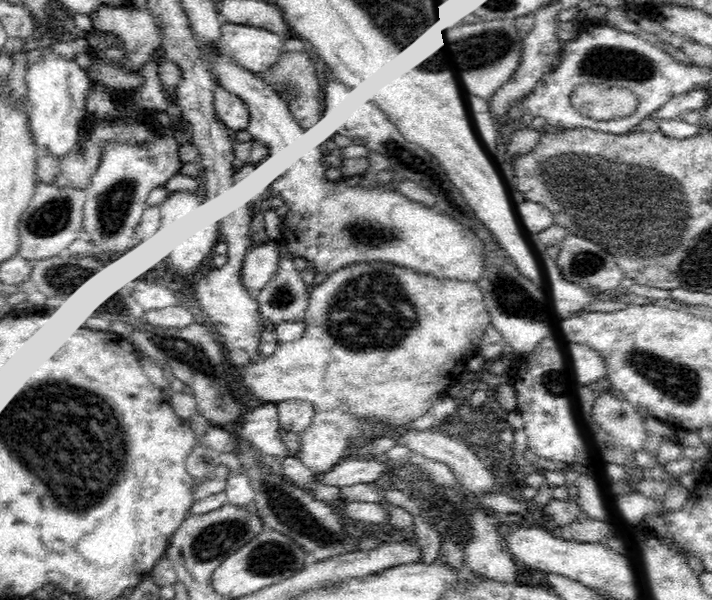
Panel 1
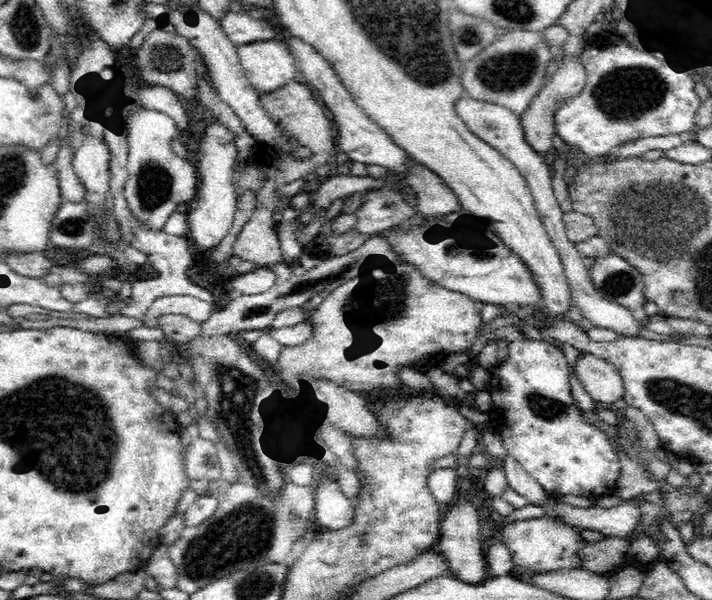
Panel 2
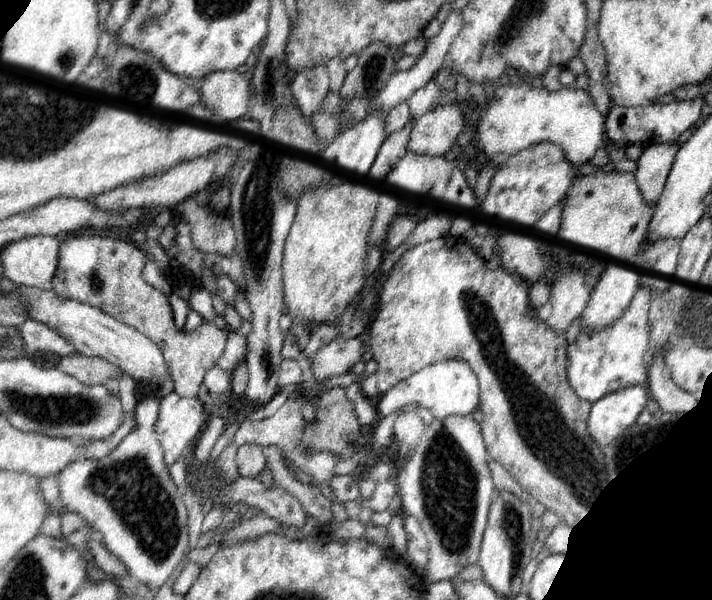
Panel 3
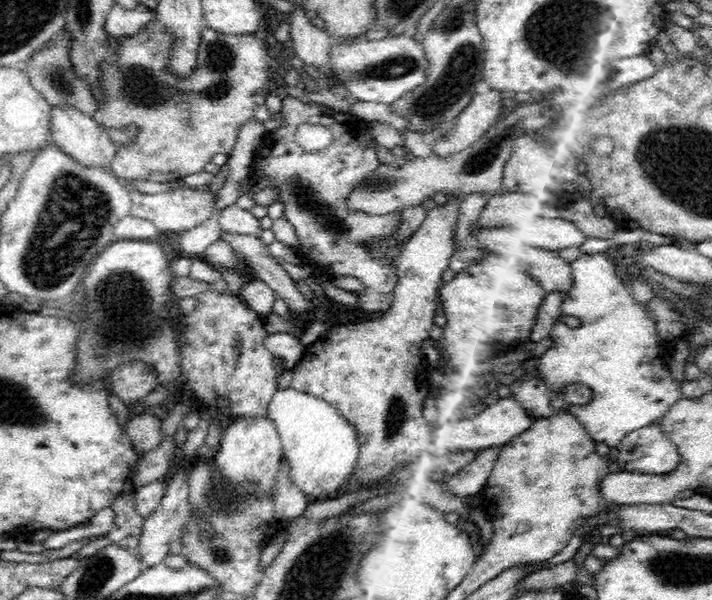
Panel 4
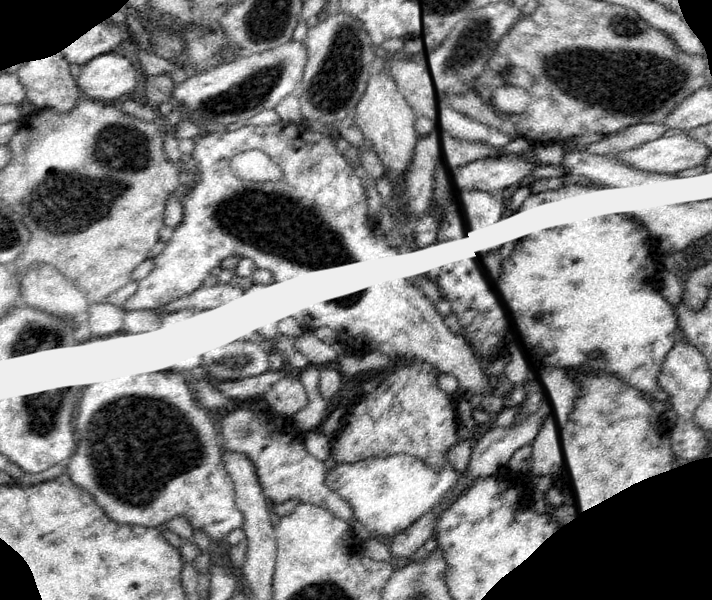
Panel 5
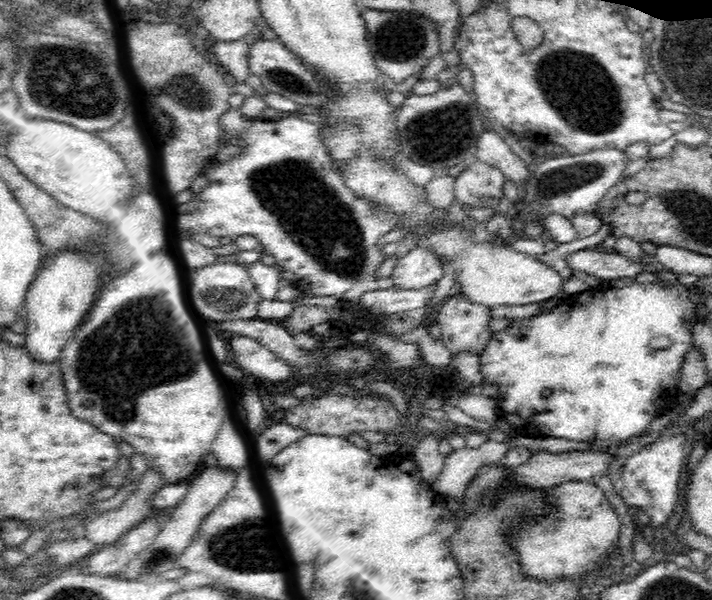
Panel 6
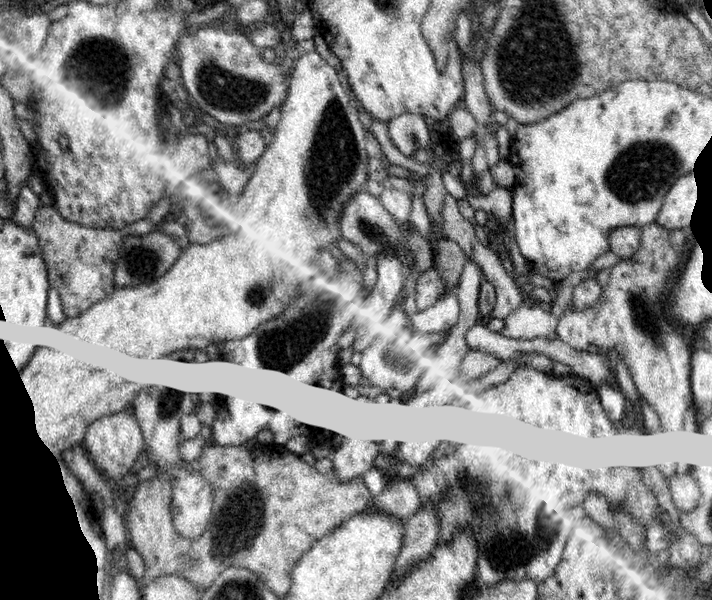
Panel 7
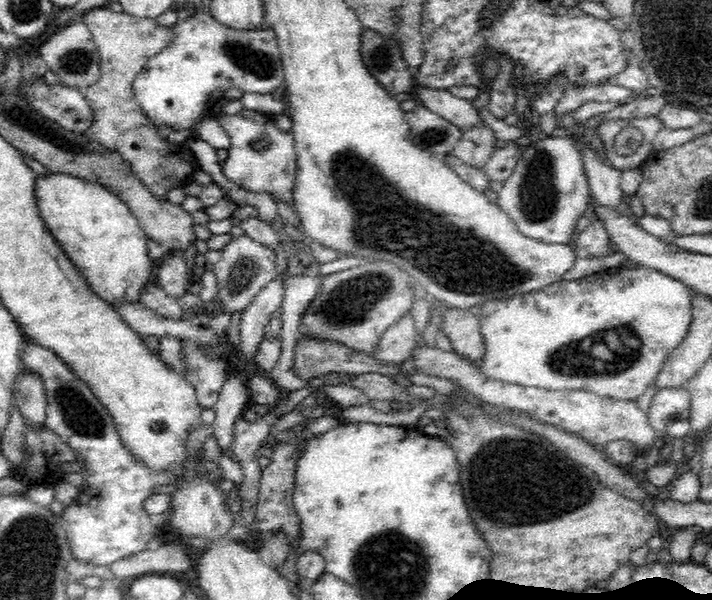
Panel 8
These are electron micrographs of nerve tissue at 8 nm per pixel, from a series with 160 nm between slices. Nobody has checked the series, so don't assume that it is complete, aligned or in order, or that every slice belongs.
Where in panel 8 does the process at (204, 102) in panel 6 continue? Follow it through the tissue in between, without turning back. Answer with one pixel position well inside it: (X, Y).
(124, 44)

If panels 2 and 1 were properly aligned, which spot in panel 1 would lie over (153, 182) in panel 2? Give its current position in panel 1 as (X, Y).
(123, 161)

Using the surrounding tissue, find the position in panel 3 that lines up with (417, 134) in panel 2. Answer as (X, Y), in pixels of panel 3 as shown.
(163, 155)

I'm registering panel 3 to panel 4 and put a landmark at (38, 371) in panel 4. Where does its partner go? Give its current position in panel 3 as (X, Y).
(249, 599)

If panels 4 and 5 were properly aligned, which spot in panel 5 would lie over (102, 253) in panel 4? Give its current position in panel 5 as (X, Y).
(92, 395)

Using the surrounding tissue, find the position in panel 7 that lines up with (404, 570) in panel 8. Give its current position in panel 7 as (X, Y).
(639, 160)

